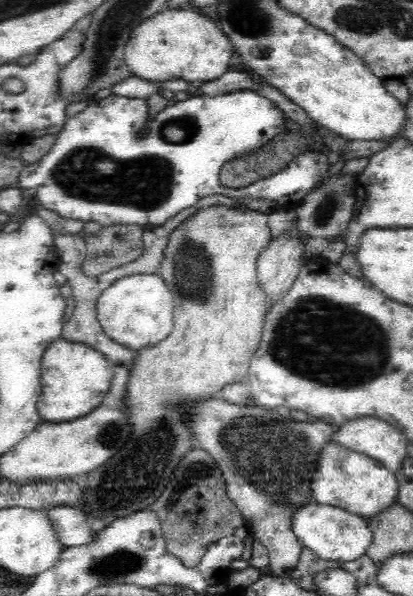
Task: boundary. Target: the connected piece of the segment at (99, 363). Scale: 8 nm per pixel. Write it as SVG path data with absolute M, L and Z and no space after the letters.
M62 336L52 341L41 359L41 394L37 410L43 421L72 421L92 411L109 393L113 368L103 353L82 341L72 341Z

